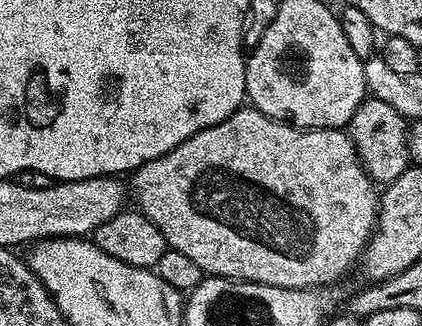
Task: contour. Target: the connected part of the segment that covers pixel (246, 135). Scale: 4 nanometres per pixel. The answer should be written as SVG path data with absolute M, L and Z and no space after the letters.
M241 108L234 111L226 120L222 120L213 126L202 128L194 132L178 148L158 156L158 160L150 160L142 164L137 170L131 171L132 186L130 182L130 194L136 197L135 205L140 213L162 232L162 236L168 241L169 247L184 255L190 256L198 268L202 268L205 275L217 278L234 278L241 282L257 282L258 284L270 284L278 288L290 288L291 290L315 290L328 288L336 282L352 265L361 261L364 248L376 229L376 216L380 208L377 183L372 181L370 175L364 170L364 165L356 154L354 144L343 129L335 130L305 130L293 126L283 120L277 120L266 116L255 108Z

